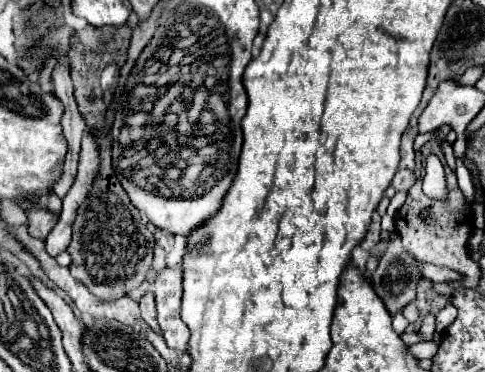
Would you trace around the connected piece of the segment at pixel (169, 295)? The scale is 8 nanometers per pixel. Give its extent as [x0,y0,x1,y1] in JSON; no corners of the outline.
[153,267,189,353]

